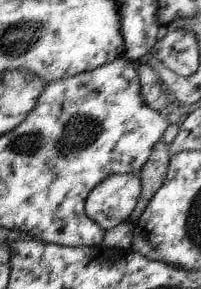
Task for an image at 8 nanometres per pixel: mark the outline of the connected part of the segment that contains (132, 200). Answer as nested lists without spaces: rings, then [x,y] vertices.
[[[114,173],[91,190],[87,215],[105,231],[128,222],[142,196],[142,178],[138,173]]]

